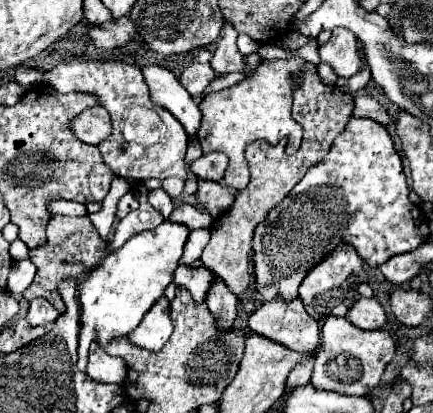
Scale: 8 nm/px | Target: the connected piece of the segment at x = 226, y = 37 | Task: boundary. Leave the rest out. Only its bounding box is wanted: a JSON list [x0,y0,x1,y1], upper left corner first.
[211,19,253,77]

